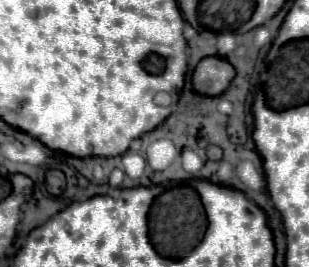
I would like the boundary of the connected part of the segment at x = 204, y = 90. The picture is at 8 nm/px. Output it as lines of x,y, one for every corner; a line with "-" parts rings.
210,56
200,60
192,74
192,86
202,96
220,96
230,80
234,78
234,68
218,56

